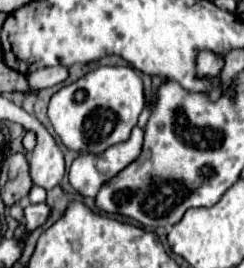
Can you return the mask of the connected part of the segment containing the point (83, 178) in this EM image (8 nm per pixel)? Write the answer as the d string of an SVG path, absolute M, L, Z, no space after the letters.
M134 127L126 143L116 143L114 147L102 151L102 155L78 155L68 171L70 185L84 197L96 197L96 193L108 179L112 179L140 155L142 141L144 131L140 127Z

